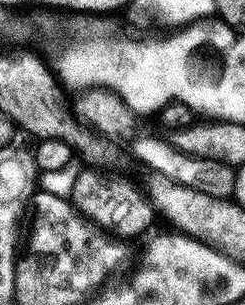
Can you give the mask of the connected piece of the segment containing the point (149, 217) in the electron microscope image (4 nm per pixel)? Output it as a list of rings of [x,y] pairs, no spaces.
[[[83,169],[77,177],[77,185],[73,185],[73,193],[69,199],[79,214],[95,227],[120,240],[130,241],[129,239],[141,234],[142,231],[150,232],[151,222],[156,222],[157,219],[155,209],[146,194],[136,184],[135,187],[123,179],[118,179],[115,173],[104,173],[99,169]]]

